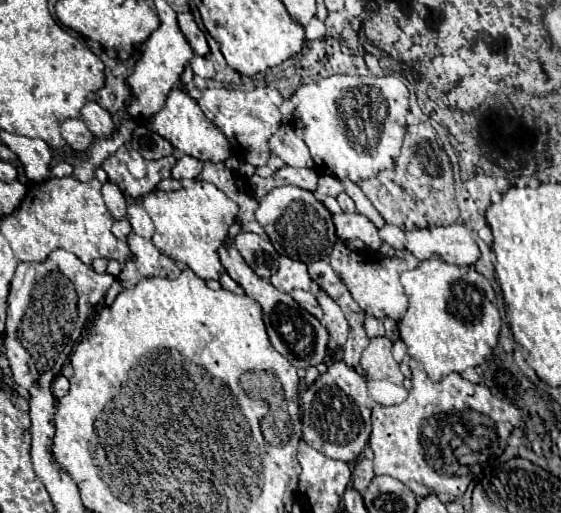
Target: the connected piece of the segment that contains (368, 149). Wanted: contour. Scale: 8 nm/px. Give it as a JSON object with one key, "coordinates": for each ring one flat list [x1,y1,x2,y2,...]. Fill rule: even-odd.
{"coordinates":[[328,76,320,82,300,86,296,98,302,140,306,142,316,166,326,168,336,178,348,178,356,184,394,166,394,160,400,156,408,116,408,88,400,78]]}

